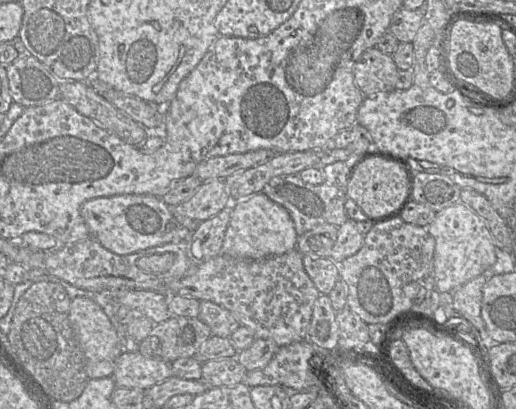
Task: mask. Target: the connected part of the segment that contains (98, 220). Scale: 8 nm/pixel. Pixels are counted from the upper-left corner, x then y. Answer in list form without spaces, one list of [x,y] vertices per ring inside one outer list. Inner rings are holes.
[[[122,194],[93,198],[82,204],[80,215],[90,237],[117,255],[128,255],[169,242],[178,243],[190,234],[177,221],[172,208],[162,198],[151,195]]]

